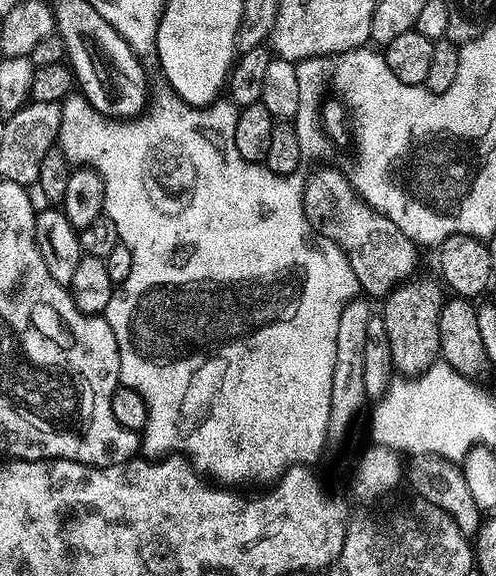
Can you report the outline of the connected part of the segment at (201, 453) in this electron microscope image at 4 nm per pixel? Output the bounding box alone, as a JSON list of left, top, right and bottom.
[57,95,359,483]

